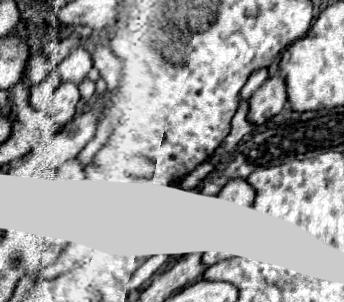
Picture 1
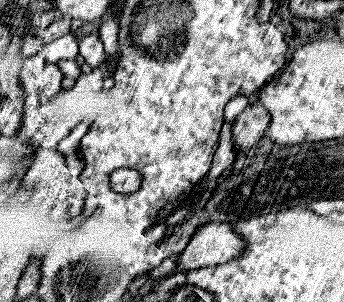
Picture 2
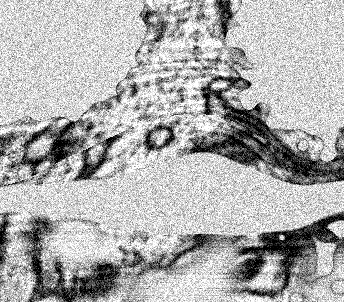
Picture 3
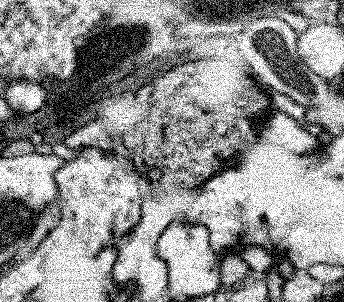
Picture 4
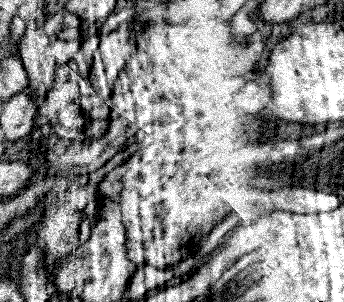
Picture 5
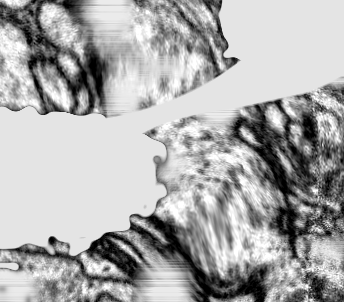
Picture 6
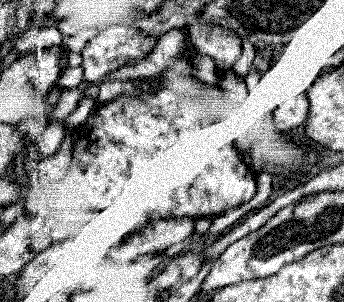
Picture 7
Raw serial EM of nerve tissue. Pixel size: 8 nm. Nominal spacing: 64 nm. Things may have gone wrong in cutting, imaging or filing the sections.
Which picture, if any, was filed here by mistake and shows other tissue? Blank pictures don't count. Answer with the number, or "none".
4

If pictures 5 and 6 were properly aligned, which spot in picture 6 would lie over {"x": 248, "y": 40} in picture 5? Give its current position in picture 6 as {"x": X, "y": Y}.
{"x": 42, "y": 17}

